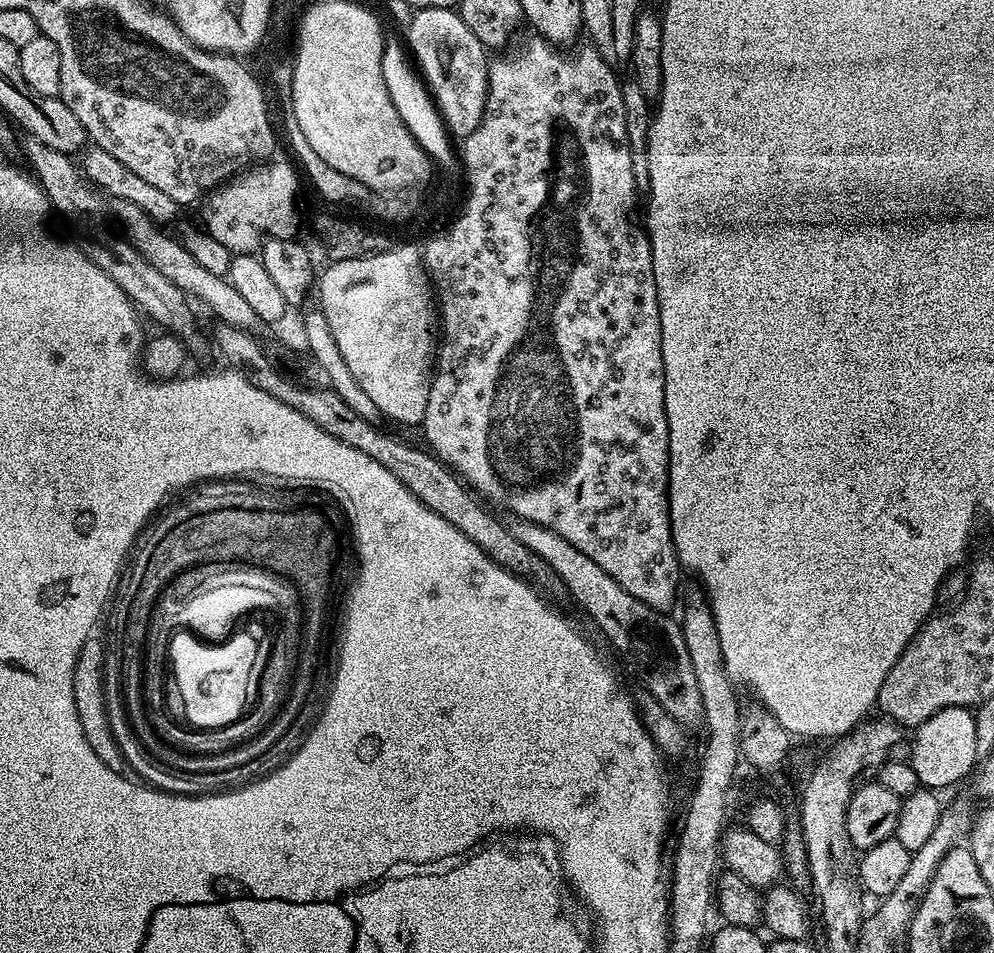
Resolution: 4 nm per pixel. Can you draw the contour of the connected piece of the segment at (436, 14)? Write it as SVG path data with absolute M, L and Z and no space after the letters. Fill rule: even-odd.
M452 8L413 11L406 31L407 47L435 99L447 131L456 138L468 136L478 126L486 106L490 56L484 44L474 38L474 30L469 30L459 11Z

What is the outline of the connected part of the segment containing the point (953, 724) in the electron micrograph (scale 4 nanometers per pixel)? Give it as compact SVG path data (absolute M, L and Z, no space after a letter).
M947 708L934 714L915 729L910 763L921 785L928 790L941 790L973 775L978 764L976 751L976 718L969 709Z

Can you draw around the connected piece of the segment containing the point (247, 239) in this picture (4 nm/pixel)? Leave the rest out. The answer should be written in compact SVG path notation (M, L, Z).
M264 162L259 166L249 167L221 184L203 201L203 227L232 254L252 254L268 237L288 238L293 235L292 223L296 220L297 169L292 169L288 164L272 163Z

